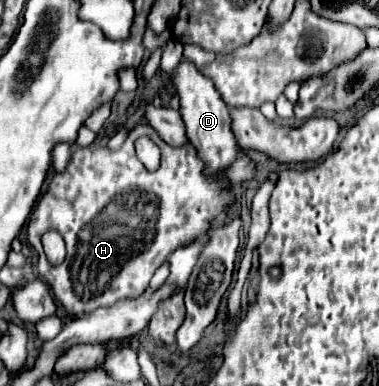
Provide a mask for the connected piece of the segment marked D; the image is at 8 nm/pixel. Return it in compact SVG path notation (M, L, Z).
M181 58L179 66L175 68L175 72L171 76L171 84L175 88L175 94L179 94L179 98L181 98L181 116L187 126L187 138L195 146L199 158L205 162L203 174L215 176L221 182L225 182L227 188L231 188L231 182L225 176L225 172L237 160L239 148L237 148L235 134L231 130L231 114L229 114L227 104L221 100L221 94L215 90L215 84L211 82L211 78L205 78L185 58Z

